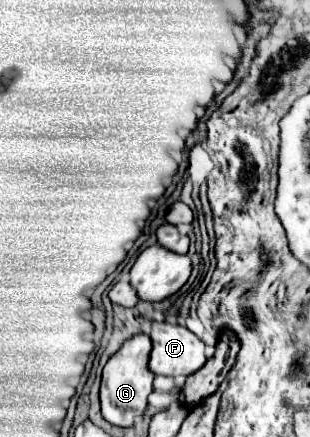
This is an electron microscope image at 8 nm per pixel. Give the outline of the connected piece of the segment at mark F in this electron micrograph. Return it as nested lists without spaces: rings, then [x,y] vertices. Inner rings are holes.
[[[153,322],[149,370],[157,376],[191,376],[207,356],[205,344],[187,328],[169,322]]]

